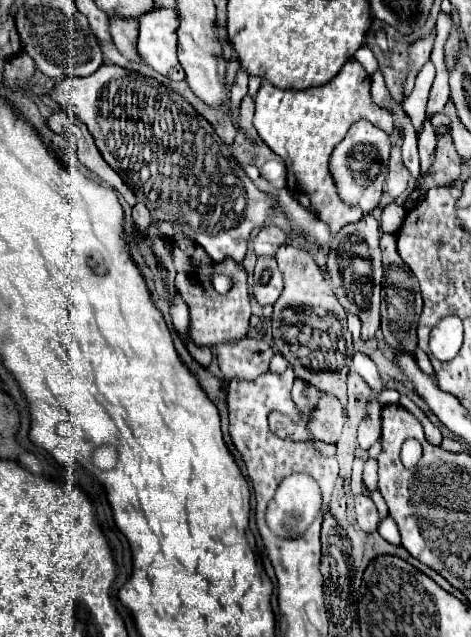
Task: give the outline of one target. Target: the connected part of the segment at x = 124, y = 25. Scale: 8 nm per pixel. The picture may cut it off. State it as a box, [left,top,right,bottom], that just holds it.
[110,18,142,62]

